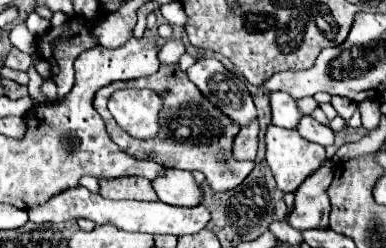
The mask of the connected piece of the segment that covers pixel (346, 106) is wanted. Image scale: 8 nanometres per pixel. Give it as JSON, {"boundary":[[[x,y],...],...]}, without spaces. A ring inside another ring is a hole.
{"boundary":[[[338,96],[332,98],[332,106],[340,114],[340,118],[344,118],[344,122],[348,122],[350,116],[354,114],[354,110],[356,110],[356,104],[354,102],[350,102],[348,98],[338,98]]]}

